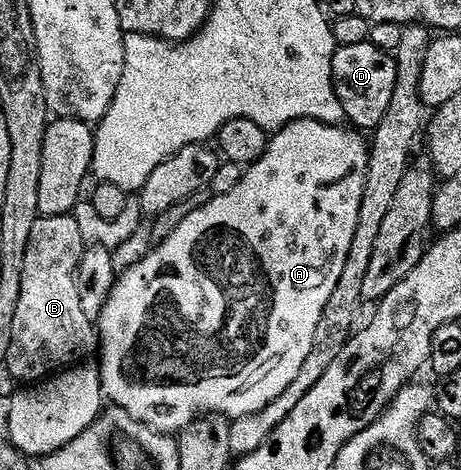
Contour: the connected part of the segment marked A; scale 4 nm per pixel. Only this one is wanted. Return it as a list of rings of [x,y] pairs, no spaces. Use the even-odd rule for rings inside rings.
[[[295,119],[288,123],[269,138],[264,156],[243,172],[238,185],[234,185],[230,193],[213,195],[208,204],[186,217],[166,241],[153,246],[142,261],[117,278],[98,320],[98,366],[104,393],[111,406],[122,408],[152,431],[179,433],[209,413],[229,420],[253,415],[286,393],[294,377],[298,377],[302,370],[306,357],[310,357],[310,349],[318,333],[318,321],[322,321],[326,301],[330,301],[334,289],[338,289],[342,269],[346,269],[346,257],[350,257],[350,245],[354,243],[366,189],[370,150],[366,139],[360,135],[363,134],[347,126],[313,119]]]

